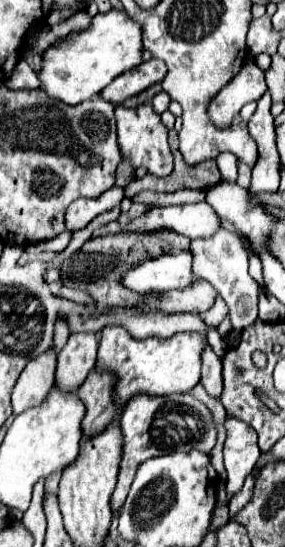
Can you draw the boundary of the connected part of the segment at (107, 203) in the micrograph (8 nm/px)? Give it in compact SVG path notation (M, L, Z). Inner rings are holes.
M114 187L114 189L110 189L110 193L104 193L102 197L74 201L74 205L68 207L66 217L64 217L66 231L76 233L76 231L84 229L98 213L104 213L106 209L112 209L112 207L120 205L122 199L124 199L124 189Z

